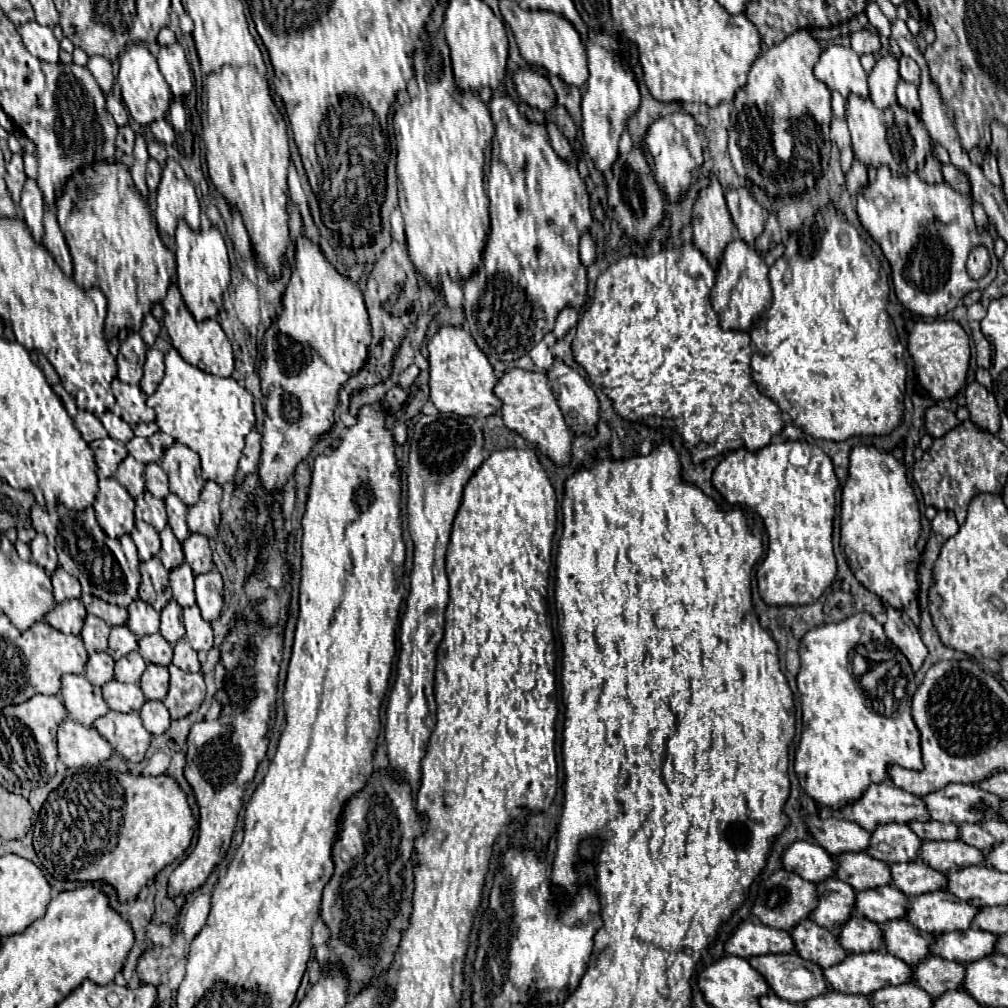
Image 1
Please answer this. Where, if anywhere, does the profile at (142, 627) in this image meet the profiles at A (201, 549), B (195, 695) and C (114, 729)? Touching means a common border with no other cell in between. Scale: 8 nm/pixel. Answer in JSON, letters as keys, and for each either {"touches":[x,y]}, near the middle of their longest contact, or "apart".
{"A":"apart","B":"apart","C":"apart"}

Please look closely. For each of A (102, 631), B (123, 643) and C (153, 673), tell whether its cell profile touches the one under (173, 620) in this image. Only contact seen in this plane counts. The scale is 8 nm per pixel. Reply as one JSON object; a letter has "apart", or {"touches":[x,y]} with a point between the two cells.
{"A":"apart","B":"apart","C":"apart"}

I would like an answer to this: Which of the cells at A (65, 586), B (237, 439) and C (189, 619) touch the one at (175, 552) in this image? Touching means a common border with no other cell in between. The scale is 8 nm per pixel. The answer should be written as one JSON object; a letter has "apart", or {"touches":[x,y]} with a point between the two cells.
{"A":"apart","B":"apart","C":"apart"}

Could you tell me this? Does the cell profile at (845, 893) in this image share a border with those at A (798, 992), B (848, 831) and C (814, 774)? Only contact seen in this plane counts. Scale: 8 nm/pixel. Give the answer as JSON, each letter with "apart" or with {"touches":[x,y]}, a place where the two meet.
{"A":"apart","B":"apart","C":"apart"}

